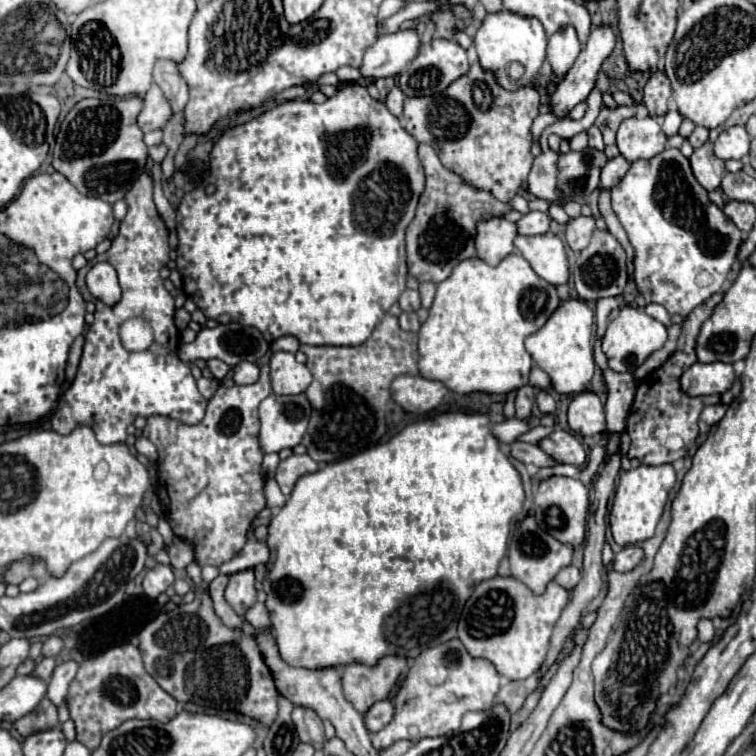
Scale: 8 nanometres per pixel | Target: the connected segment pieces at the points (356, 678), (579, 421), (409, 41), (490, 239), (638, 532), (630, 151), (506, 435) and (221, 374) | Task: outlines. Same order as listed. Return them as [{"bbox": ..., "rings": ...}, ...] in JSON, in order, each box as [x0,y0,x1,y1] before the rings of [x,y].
[{"bbox":[343,656,407,714],"rings":[[[383,656],[375,666],[351,662],[343,668],[345,698],[365,714],[375,702],[385,700],[407,666],[405,658]]]},{"bbox":[567,390,605,436],"rings":[[[585,390],[571,400],[567,418],[573,432],[581,436],[595,436],[605,428],[605,406],[595,392]]]},{"bbox":[359,30,419,78],"rings":[[[399,30],[395,34],[377,38],[365,52],[359,72],[363,78],[397,76],[419,52],[419,36],[415,30]]]},{"bbox":[475,218,517,266],"rings":[[[489,218],[479,222],[475,234],[477,256],[489,266],[497,266],[507,254],[513,252],[513,238],[517,228],[505,218]]]},{"bbox":[609,464,675,546],"rings":[[[671,464],[639,466],[621,474],[615,490],[615,502],[609,510],[609,526],[619,546],[643,542],[655,534],[655,526],[661,518],[663,506],[667,502],[667,496],[673,484],[675,484],[675,470]]]},{"bbox":[617,116,667,162],"rings":[[[633,116],[623,120],[617,132],[617,146],[621,156],[629,162],[639,158],[647,160],[663,152],[667,136],[661,130],[661,124],[655,116]]]},{"bbox":[493,418,531,442],"rings":[[[509,418],[501,424],[493,426],[493,434],[499,438],[499,442],[517,442],[521,434],[525,434],[531,428],[527,420],[521,418]]]},{"bbox":[207,358,231,378],"rings":[[[217,358],[207,360],[207,366],[209,366],[209,370],[211,370],[211,374],[213,374],[215,378],[225,378],[225,376],[229,374],[229,370],[231,370],[225,362],[221,362],[221,360],[217,360]]]}]

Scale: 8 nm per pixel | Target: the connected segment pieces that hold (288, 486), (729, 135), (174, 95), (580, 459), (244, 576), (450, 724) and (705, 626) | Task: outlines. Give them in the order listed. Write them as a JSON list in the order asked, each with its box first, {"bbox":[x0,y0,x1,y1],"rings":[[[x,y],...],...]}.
[{"bbox":[275,454,319,498],"rings":[[[291,454],[289,458],[281,460],[279,466],[277,466],[275,480],[277,480],[283,496],[289,498],[297,478],[303,476],[303,474],[309,474],[309,472],[317,472],[317,468],[319,468],[317,462],[311,456],[307,456],[307,454],[301,454],[301,456],[299,454]]]},{"bbox":[715,126,751,160],"rings":[[[745,126],[727,128],[715,140],[715,156],[721,160],[745,158],[749,154],[749,144],[751,144],[751,136],[747,134]]]},{"bbox":[153,60,187,112],"rings":[[[159,60],[153,68],[153,82],[163,90],[173,112],[181,112],[187,104],[187,84],[177,72],[177,64]]]},{"bbox":[539,428,587,466],"rings":[[[557,428],[551,436],[543,438],[539,442],[539,446],[547,454],[551,454],[557,462],[563,462],[563,464],[581,466],[581,464],[585,464],[585,458],[587,458],[583,444],[571,432],[565,432],[561,428]]]},{"bbox":[225,568,257,618],"rings":[[[253,568],[241,570],[229,578],[229,584],[225,588],[225,598],[227,598],[229,606],[237,612],[237,616],[245,618],[245,612],[251,606],[255,606],[255,602],[257,602]]]},{"bbox":[371,638,501,750],"rings":[[[453,638],[431,650],[423,650],[415,664],[409,668],[399,692],[393,698],[395,716],[379,732],[371,736],[377,750],[391,746],[397,740],[419,742],[427,736],[445,736],[461,724],[461,716],[469,710],[487,710],[499,690],[501,676],[495,666],[485,658],[473,658],[465,646]]]},{"bbox":[697,618,715,642],"rings":[[[701,618],[699,624],[697,624],[697,630],[699,630],[701,642],[711,642],[713,636],[715,636],[715,628],[713,628],[713,622],[709,618]]]}]

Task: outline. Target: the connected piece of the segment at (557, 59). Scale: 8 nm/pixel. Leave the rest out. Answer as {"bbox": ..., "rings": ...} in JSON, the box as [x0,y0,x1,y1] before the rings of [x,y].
{"bbox":[547,26,581,76],"rings":[[[565,26],[563,30],[557,30],[555,34],[549,36],[547,60],[551,62],[553,72],[557,76],[563,76],[573,66],[579,52],[581,52],[581,42],[573,26]]]}

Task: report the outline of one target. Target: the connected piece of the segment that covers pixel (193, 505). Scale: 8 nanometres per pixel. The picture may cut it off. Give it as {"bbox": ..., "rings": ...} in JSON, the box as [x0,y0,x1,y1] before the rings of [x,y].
{"bbox":[143,364,269,566],"rings":[[[263,364],[259,382],[233,388],[221,386],[209,400],[205,418],[195,426],[165,416],[147,418],[143,436],[151,438],[159,452],[157,472],[169,500],[169,524],[179,538],[187,538],[195,544],[195,560],[199,566],[221,566],[231,560],[245,546],[249,524],[259,510],[265,508],[265,478],[261,472],[263,452],[257,444],[257,406],[269,394],[269,366]]]}

